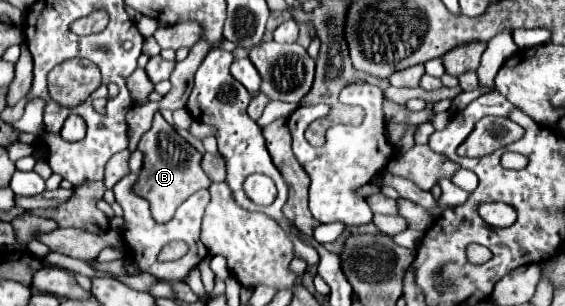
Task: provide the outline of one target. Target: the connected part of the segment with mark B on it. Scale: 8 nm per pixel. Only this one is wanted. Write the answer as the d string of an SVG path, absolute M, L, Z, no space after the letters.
M156 112L152 120L152 128L140 138L138 150L144 154L144 164L138 174L138 180L134 184L134 192L150 202L150 210L156 222L168 222L176 208L194 192L208 188L212 180L204 174L200 162L202 152L198 152L194 146L190 146L176 130L170 126L160 112Z

